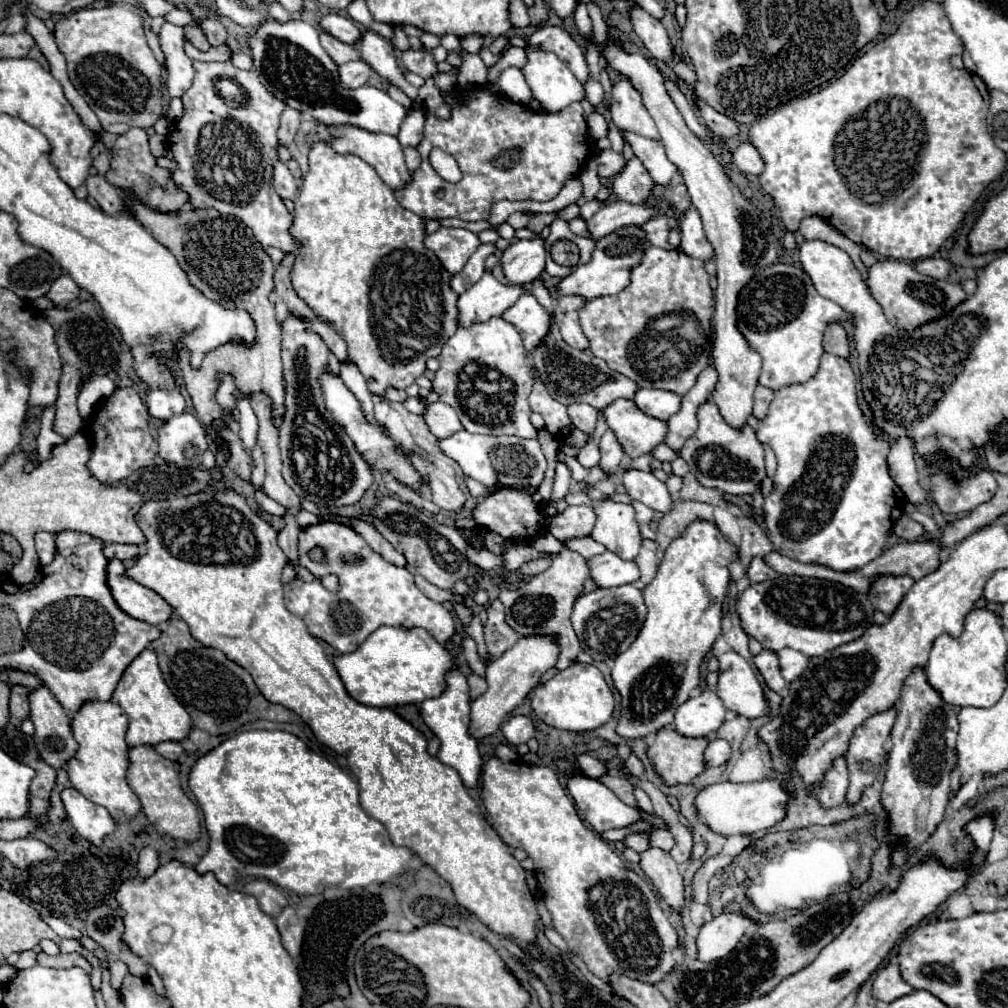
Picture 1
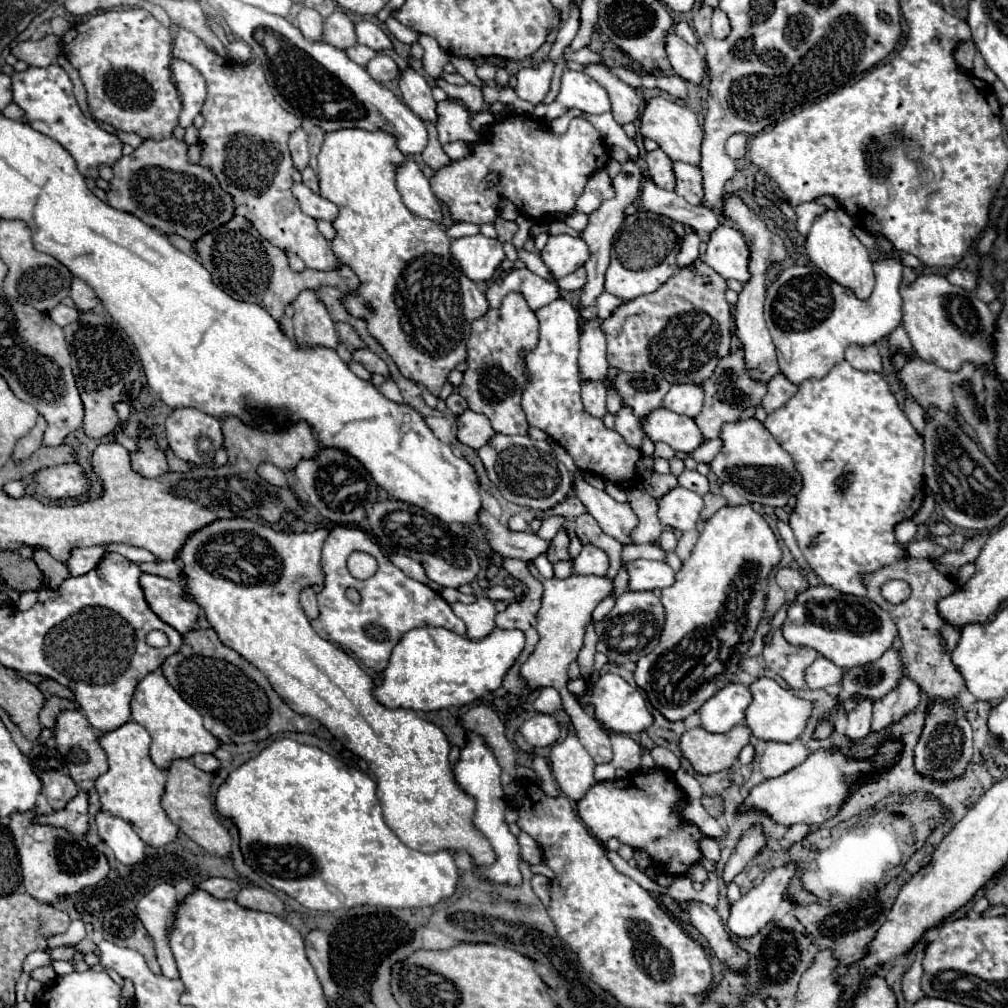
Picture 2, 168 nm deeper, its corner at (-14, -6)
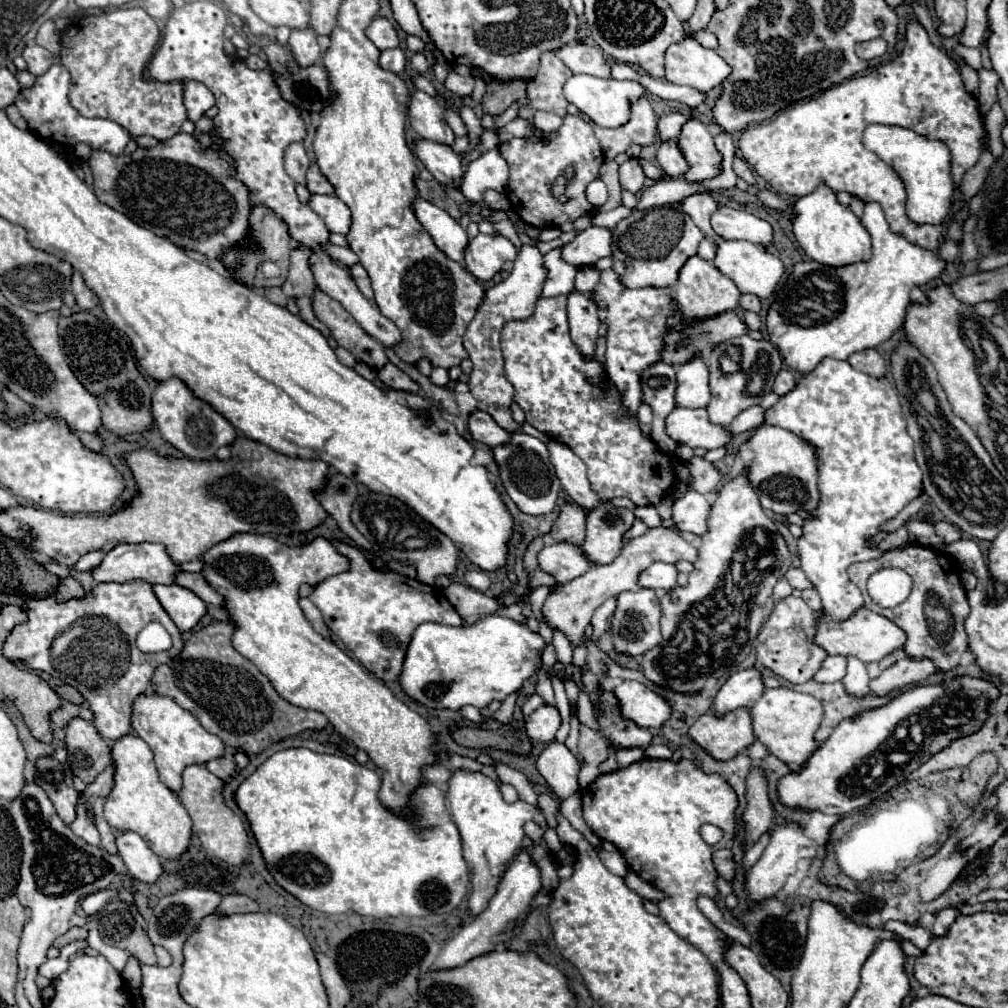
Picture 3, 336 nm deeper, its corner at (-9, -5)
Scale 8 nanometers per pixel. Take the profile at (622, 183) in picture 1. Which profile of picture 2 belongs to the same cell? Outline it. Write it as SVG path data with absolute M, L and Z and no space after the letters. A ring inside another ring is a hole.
M661 149L647 153L647 165L649 165L649 175L657 187L667 189L667 191L675 189L675 175L671 169L671 159Z

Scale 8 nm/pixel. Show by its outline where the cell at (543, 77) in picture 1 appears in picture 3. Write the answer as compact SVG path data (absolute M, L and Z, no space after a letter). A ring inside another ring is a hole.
M574 74L564 84L564 96L570 104L588 114L598 126L614 128L614 126L624 126L630 120L630 106L640 96L644 96L644 86L632 80L602 80L588 74Z

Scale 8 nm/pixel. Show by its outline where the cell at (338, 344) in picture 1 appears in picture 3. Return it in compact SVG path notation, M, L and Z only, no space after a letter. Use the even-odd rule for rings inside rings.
M386 364L384 368L380 368L378 370L378 378L386 384L386 386L390 386L390 388L396 388L396 390L406 390L406 392L422 392L422 388L420 388L420 384L418 382L414 382L406 372L402 372L400 368L396 368L394 364Z

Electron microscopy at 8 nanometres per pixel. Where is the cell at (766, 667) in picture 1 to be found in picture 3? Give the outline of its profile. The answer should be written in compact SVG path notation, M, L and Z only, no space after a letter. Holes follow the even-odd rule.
M786 596L780 602L776 602L768 620L762 624L762 630L756 638L758 660L768 670L772 670L774 674L792 684L808 682L820 670L820 664L828 656L826 650L822 650L822 646L814 642L814 634L816 634L814 610L802 598Z

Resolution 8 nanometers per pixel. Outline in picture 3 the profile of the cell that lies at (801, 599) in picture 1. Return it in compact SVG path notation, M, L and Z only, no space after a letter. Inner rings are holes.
M860 608L850 620L846 622L836 622L828 614L818 622L818 632L816 632L816 644L822 646L828 654L842 654L842 656L856 656L862 662L878 662L892 654L894 650L904 648L906 644L906 632L898 628L892 620L870 612L868 608Z

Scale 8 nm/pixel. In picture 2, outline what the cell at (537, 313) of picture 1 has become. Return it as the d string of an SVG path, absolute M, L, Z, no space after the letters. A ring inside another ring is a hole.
M555 299L553 303L535 311L539 319L539 345L535 351L525 353L527 373L531 381L523 391L523 411L531 427L547 431L579 465L579 469L605 477L607 481L621 483L621 487L633 485L635 463L641 459L641 451L629 447L617 431L611 431L603 425L601 419L589 417L581 403L581 385L579 385L579 325L577 311L565 299Z

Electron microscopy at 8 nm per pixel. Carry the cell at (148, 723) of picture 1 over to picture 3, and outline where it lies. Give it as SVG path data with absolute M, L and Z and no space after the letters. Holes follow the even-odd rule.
M142 694L134 704L132 728L152 748L160 780L176 794L182 790L182 770L186 766L206 764L224 754L222 740L210 734L188 710L180 708L172 698L164 698L156 694L152 696Z

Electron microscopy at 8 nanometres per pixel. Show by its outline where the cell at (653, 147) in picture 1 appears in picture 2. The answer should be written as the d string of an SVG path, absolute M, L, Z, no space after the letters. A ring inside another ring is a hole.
M673 161L675 167L675 193L681 195L687 203L699 205L703 197L703 187L701 187L701 171L695 165L683 163L683 161Z

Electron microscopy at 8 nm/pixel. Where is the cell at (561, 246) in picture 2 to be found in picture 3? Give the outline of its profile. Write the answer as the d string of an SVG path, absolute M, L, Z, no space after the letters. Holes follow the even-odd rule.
M590 226L570 244L562 246L562 258L574 266L594 266L598 258L612 256L612 228Z

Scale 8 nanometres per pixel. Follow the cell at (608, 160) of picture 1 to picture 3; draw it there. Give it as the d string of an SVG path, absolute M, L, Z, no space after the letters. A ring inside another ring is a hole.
M632 158L632 160L628 160L620 166L620 184L622 184L622 188L636 194L636 192L642 190L644 180L646 180L646 176L644 176L644 170L642 170L638 158Z

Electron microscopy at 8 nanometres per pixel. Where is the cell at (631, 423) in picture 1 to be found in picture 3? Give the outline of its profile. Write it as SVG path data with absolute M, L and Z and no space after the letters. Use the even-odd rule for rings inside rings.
M676 408L666 418L666 432L680 444L688 444L692 448L720 448L726 446L734 434L728 426L718 426L710 422L706 408Z

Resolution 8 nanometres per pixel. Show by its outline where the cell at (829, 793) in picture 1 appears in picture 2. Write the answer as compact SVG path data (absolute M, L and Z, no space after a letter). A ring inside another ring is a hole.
M861 699L857 703L857 709L849 715L849 723L847 723L847 731L845 731L851 745L863 741L869 735L869 725L871 725L871 701Z

